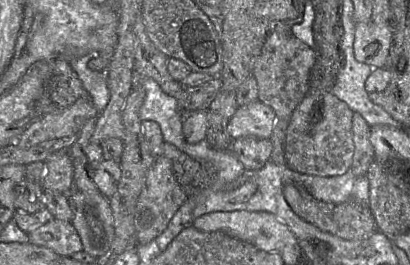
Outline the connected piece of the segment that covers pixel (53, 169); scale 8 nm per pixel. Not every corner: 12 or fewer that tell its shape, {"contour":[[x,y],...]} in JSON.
{"contour":[[69,154],[45,161],[42,189],[62,194],[74,189]]}

